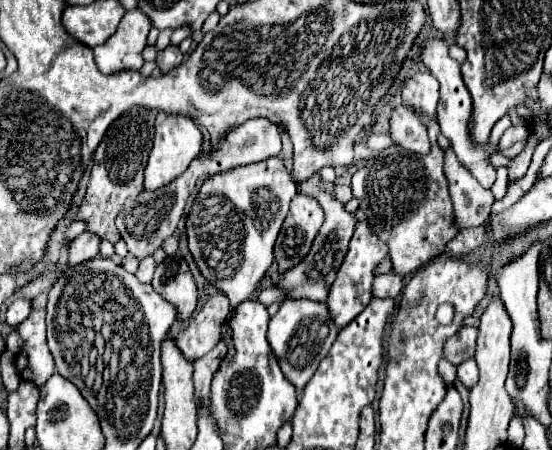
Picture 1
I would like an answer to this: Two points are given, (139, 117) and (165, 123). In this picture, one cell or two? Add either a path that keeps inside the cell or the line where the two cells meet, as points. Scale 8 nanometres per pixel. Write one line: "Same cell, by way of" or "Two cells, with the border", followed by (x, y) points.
Two cells, with the border (144, 190), (144, 172), (146, 169), (146, 164), (148, 163), (150, 150), (152, 149), (154, 143), (155, 121), (158, 115), (158, 111)

